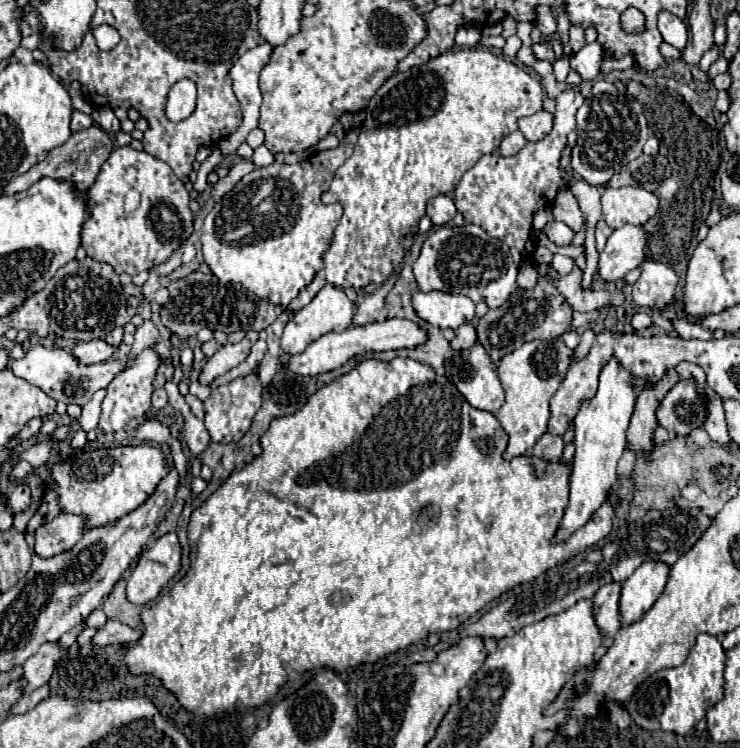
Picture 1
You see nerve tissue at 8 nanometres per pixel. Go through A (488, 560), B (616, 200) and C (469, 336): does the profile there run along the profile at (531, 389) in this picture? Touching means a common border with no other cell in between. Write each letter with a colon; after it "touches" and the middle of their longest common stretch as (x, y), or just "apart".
A: touches (507, 442)
B: apart
C: apart

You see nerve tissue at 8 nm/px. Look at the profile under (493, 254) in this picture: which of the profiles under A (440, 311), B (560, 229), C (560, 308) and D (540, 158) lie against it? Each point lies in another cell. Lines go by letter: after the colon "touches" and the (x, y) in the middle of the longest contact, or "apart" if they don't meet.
A: touches (448, 293)
B: apart
C: touches (505, 301)
D: touches (503, 244)

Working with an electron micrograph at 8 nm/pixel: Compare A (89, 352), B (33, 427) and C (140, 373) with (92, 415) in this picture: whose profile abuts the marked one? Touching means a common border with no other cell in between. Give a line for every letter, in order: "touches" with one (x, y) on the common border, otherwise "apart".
A: apart
B: apart
C: touches (101, 408)

